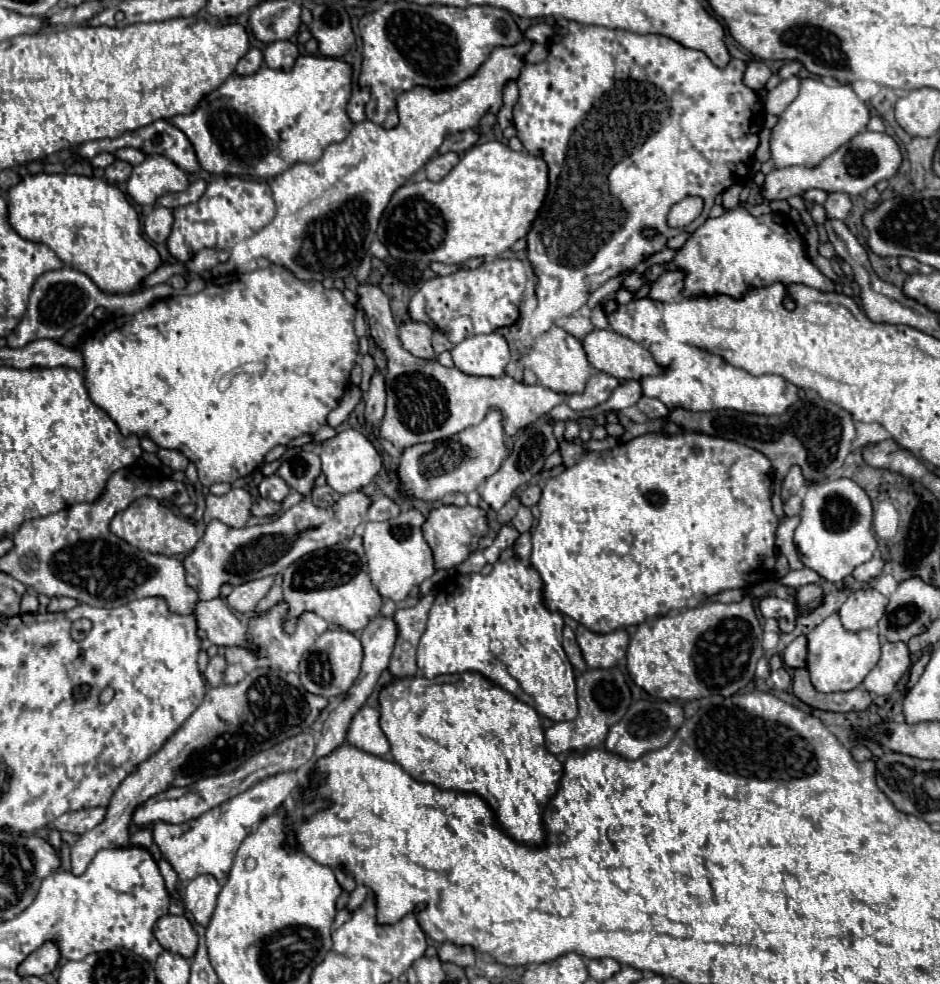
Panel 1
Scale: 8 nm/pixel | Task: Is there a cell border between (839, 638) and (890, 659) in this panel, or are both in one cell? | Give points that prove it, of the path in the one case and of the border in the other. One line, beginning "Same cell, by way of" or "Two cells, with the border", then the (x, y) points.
Two cells, with the border (862, 687), (865, 677), (879, 662), (880, 644), (882, 641)

